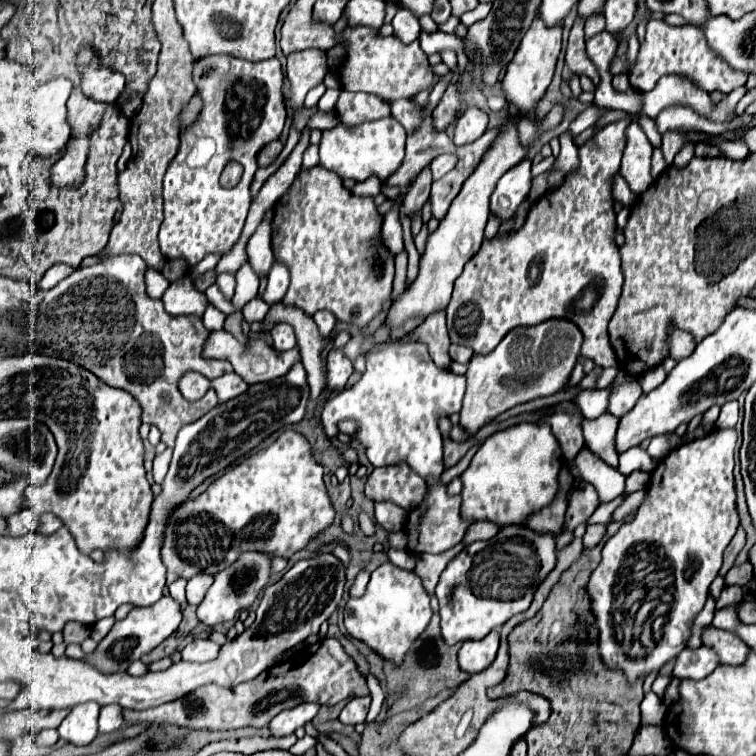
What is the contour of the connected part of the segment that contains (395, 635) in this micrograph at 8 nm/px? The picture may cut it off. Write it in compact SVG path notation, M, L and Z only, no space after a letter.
M391 562L381 564L375 572L371 572L365 596L349 598L345 608L347 632L363 640L385 660L393 660L395 664L401 664L405 652L409 650L413 640L425 630L429 620L431 620L431 606L421 578L415 572L393 566Z

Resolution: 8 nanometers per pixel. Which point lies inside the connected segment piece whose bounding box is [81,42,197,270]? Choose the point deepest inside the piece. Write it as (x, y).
(155, 140)

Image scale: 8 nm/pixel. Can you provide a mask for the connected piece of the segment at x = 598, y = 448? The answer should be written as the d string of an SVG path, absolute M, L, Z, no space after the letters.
M603 414L595 420L581 418L581 430L585 444L591 452L599 454L602 460L605 460L610 466L618 467L618 454L615 450L615 432L617 432L617 422L613 414Z

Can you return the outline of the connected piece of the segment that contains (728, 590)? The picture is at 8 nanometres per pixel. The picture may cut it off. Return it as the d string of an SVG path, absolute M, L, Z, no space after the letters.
M725 586L725 588L721 590L719 600L717 600L717 610L723 608L723 606L727 606L727 604L739 602L739 600L741 600L741 590L739 590L739 586Z

